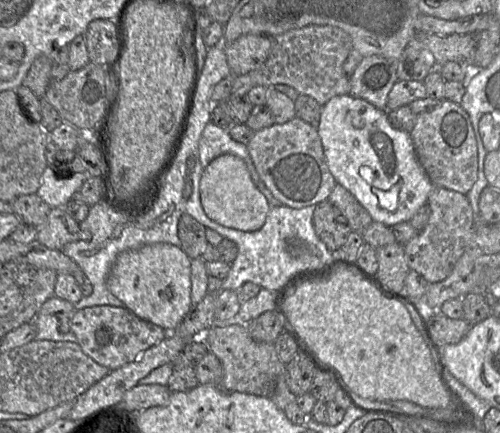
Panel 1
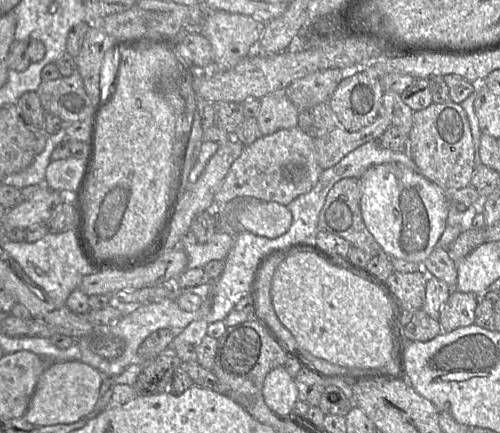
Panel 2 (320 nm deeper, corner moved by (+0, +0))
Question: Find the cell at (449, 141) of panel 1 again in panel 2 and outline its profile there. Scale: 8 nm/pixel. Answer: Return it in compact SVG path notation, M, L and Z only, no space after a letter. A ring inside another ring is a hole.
M451 100L445 103L432 102L427 108L413 112L408 154L416 163L421 175L443 190L469 186L475 169L474 143L462 106Z

